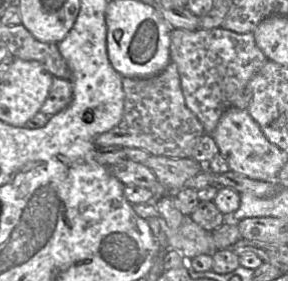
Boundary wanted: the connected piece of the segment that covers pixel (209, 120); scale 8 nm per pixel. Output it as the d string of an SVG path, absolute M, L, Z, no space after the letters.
M220 27L194 31L172 29L170 59L177 66L187 107L202 123L205 134L210 135L227 110L247 110L246 86L267 61L252 32L239 34Z

